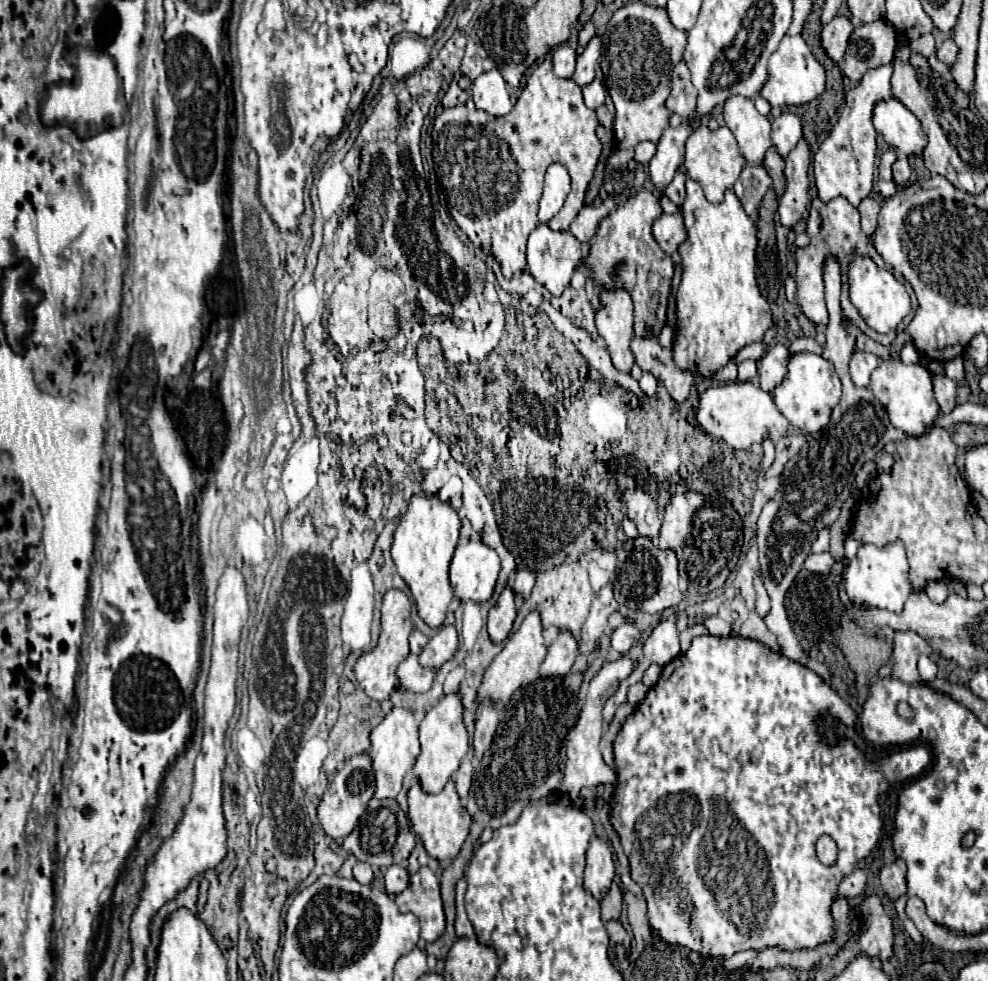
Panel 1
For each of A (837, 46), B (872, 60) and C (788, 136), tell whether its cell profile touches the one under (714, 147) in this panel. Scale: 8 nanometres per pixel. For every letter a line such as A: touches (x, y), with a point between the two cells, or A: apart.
A: apart
B: apart
C: apart

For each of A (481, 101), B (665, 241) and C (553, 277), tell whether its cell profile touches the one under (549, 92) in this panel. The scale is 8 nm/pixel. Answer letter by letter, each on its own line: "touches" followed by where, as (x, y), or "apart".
A: touches (481, 109)
B: apart
C: touches (526, 244)

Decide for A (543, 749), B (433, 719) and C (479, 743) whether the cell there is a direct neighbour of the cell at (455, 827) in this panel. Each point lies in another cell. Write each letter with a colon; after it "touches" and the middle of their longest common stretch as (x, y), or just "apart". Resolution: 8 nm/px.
A: touches (467, 835)
B: touches (431, 793)
C: apart

